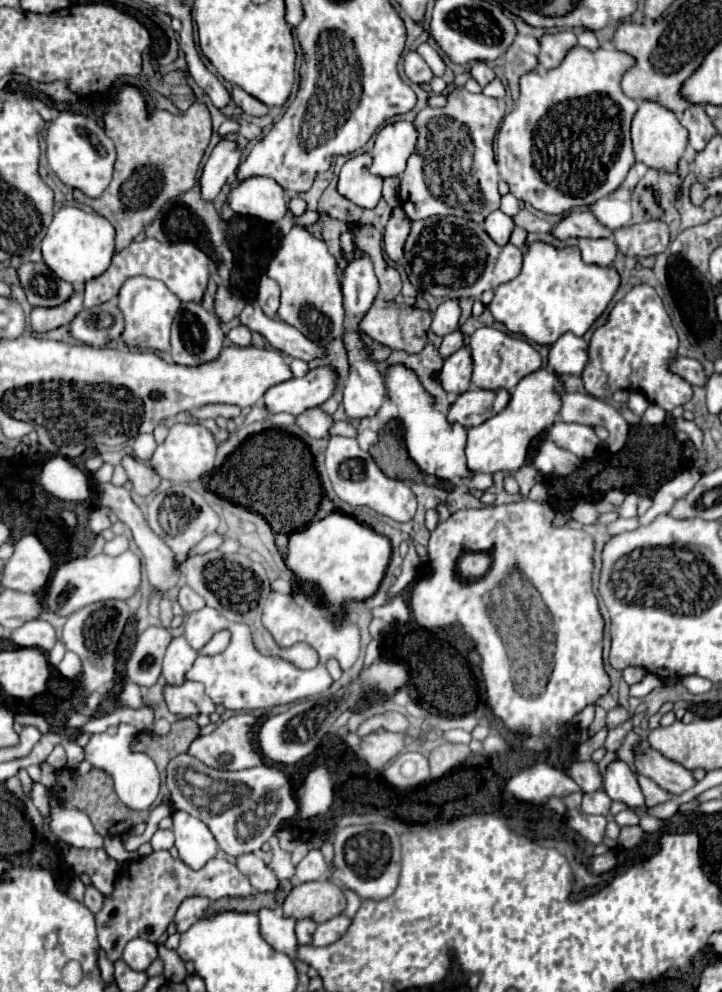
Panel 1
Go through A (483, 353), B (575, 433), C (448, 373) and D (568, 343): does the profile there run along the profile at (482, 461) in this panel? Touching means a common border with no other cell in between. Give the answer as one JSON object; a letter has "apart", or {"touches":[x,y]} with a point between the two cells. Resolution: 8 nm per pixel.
{"A":{"touches":[524,377]},"B":{"touches":[550,425]},"C":"apart","D":{"touches":[553,371]}}

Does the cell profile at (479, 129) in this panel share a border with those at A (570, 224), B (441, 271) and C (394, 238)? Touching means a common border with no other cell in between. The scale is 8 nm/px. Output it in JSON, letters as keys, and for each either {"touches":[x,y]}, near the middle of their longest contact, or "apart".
{"A":"apart","B":{"touches":[448,215]},"C":{"touches":[405,213]}}

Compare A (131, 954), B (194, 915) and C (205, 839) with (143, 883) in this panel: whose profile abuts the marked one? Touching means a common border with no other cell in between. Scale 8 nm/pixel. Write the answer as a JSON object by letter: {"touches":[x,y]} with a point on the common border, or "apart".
{"A":{"touches":[137,937]},"B":{"touches":[190,897]},"C":{"touches":[192,867]}}

